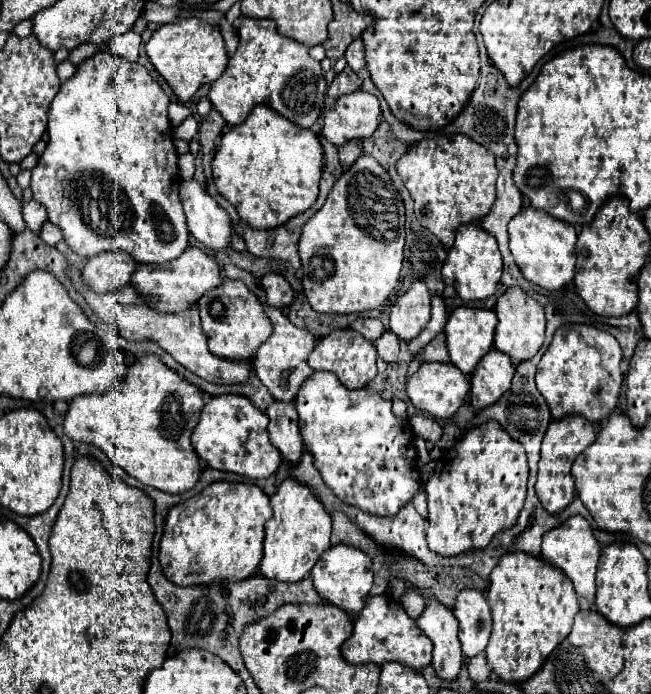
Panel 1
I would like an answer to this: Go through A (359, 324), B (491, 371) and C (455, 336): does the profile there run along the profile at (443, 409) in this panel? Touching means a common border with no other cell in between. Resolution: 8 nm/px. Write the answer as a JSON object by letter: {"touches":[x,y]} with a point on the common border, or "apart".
{"A":"apart","B":{"touches":[470,385]},"C":{"touches":[459,369]}}

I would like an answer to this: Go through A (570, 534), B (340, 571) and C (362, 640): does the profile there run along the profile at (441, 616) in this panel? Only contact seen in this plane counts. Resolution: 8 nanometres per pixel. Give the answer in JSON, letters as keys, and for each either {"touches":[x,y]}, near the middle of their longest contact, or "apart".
{"A":"apart","B":"apart","C":{"touches":[428,638]}}

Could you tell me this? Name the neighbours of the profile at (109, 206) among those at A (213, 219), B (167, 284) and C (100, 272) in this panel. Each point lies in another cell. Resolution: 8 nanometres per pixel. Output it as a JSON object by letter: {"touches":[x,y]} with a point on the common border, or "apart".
{"A":{"touches":[183,208]},"B":{"touches":[163,262]},"C":{"touches":[115,250]}}

